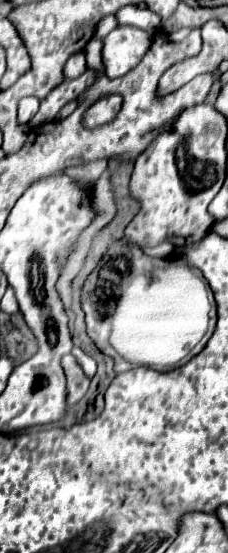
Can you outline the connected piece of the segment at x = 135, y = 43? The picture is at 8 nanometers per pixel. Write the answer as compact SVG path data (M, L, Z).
M117 26L103 40L103 64L109 78L119 78L133 70L149 50L153 36L133 26Z

